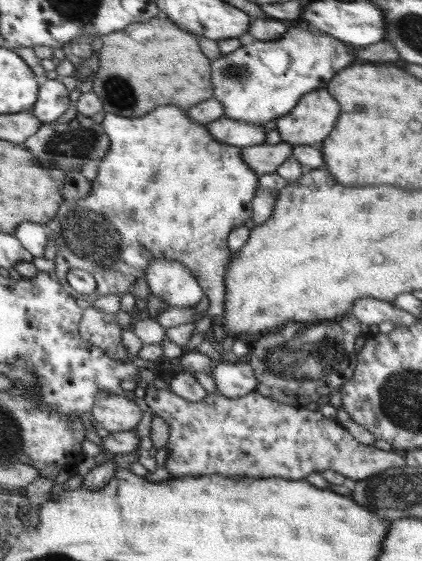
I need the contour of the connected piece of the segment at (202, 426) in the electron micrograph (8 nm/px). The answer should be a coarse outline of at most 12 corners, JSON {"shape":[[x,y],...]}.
{"shape":[[254,390],[189,401],[170,425],[169,478],[380,475],[404,458]]}

